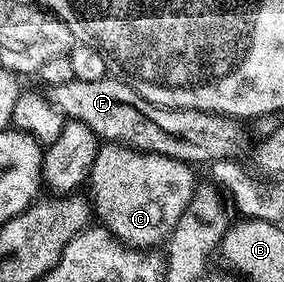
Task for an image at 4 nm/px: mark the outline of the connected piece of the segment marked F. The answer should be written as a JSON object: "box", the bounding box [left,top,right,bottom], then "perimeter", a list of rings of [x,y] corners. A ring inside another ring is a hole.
{"box":[50,77,248,165],"perimeter":[[[109,77],[102,81],[78,81],[77,79],[72,79],[70,81],[66,81],[65,84],[60,84],[57,87],[51,88],[50,98],[54,106],[60,110],[61,115],[68,119],[77,119],[78,121],[82,121],[84,125],[90,125],[90,129],[94,129],[94,133],[99,137],[99,139],[101,139],[101,141],[107,141],[109,143],[123,143],[124,145],[136,148],[139,151],[152,152],[159,157],[172,157],[184,165],[194,165],[190,163],[205,163],[205,165],[208,165],[218,159],[231,159],[239,156],[239,151],[248,143],[248,135],[244,132],[245,124],[239,119],[233,119],[230,115],[211,115],[208,111],[177,111],[175,109],[154,107],[150,106],[146,101],[136,103],[136,99],[124,99],[124,88],[126,88],[128,83],[126,82],[123,87],[116,87],[119,81],[120,79],[116,77]]]}

